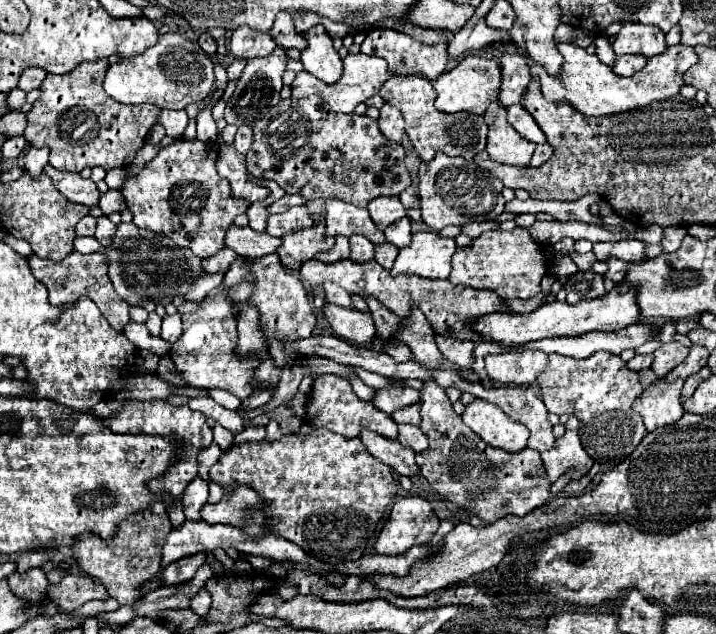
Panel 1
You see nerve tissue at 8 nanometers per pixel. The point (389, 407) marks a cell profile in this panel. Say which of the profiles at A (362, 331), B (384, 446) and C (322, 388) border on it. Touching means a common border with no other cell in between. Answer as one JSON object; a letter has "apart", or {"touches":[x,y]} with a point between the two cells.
{"A":"apart","B":"apart","C":{"touches":[380,409]}}

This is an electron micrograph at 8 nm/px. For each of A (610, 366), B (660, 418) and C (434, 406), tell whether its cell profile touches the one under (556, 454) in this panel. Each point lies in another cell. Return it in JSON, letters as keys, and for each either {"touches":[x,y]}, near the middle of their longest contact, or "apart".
{"A":{"touches":[580,439]},"B":"apart","C":{"touches":[545,468]}}

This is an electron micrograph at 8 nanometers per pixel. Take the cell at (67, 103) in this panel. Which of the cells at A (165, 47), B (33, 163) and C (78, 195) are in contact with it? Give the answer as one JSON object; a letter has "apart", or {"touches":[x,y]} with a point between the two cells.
{"A":{"touches":[121,102]},"B":{"touches":[42,147]},"C":{"touches":[62,169]}}

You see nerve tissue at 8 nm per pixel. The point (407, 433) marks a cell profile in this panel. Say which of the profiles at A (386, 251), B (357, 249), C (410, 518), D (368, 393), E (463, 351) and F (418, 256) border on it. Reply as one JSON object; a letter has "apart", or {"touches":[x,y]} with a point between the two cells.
{"A":"apart","B":"apart","C":"apart","D":"apart","E":"apart","F":"apart"}

